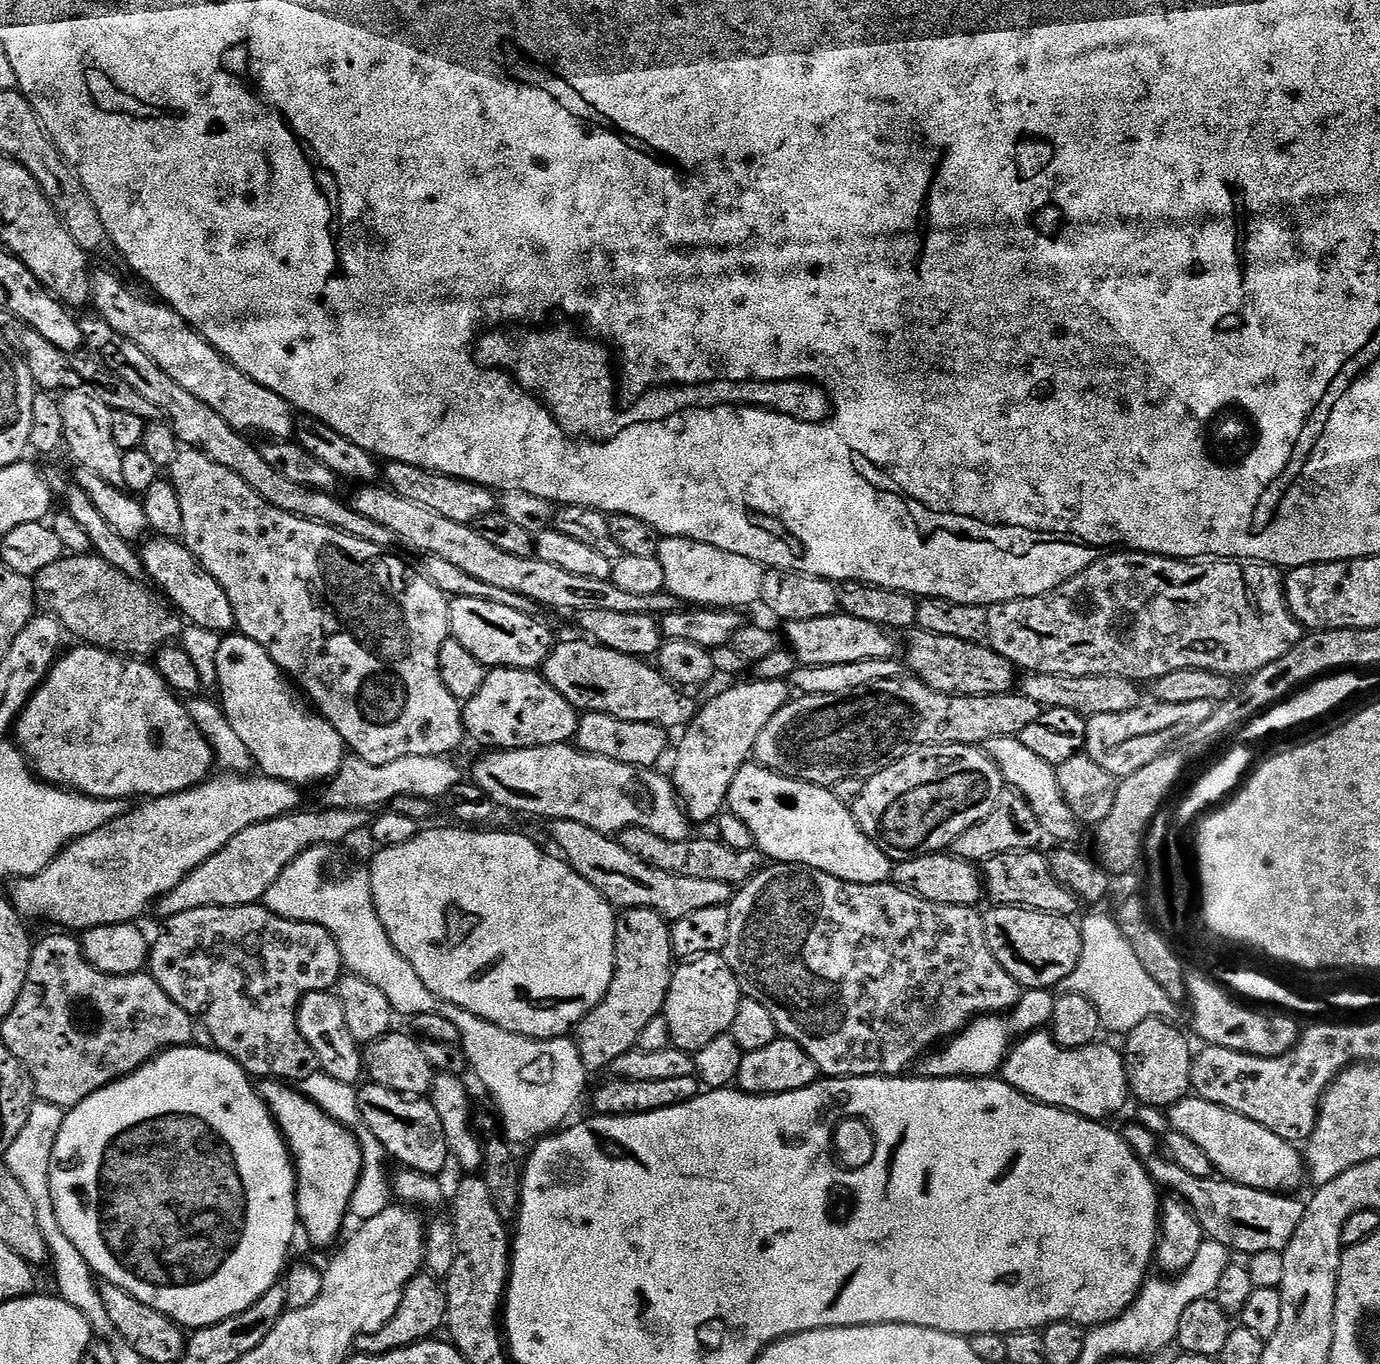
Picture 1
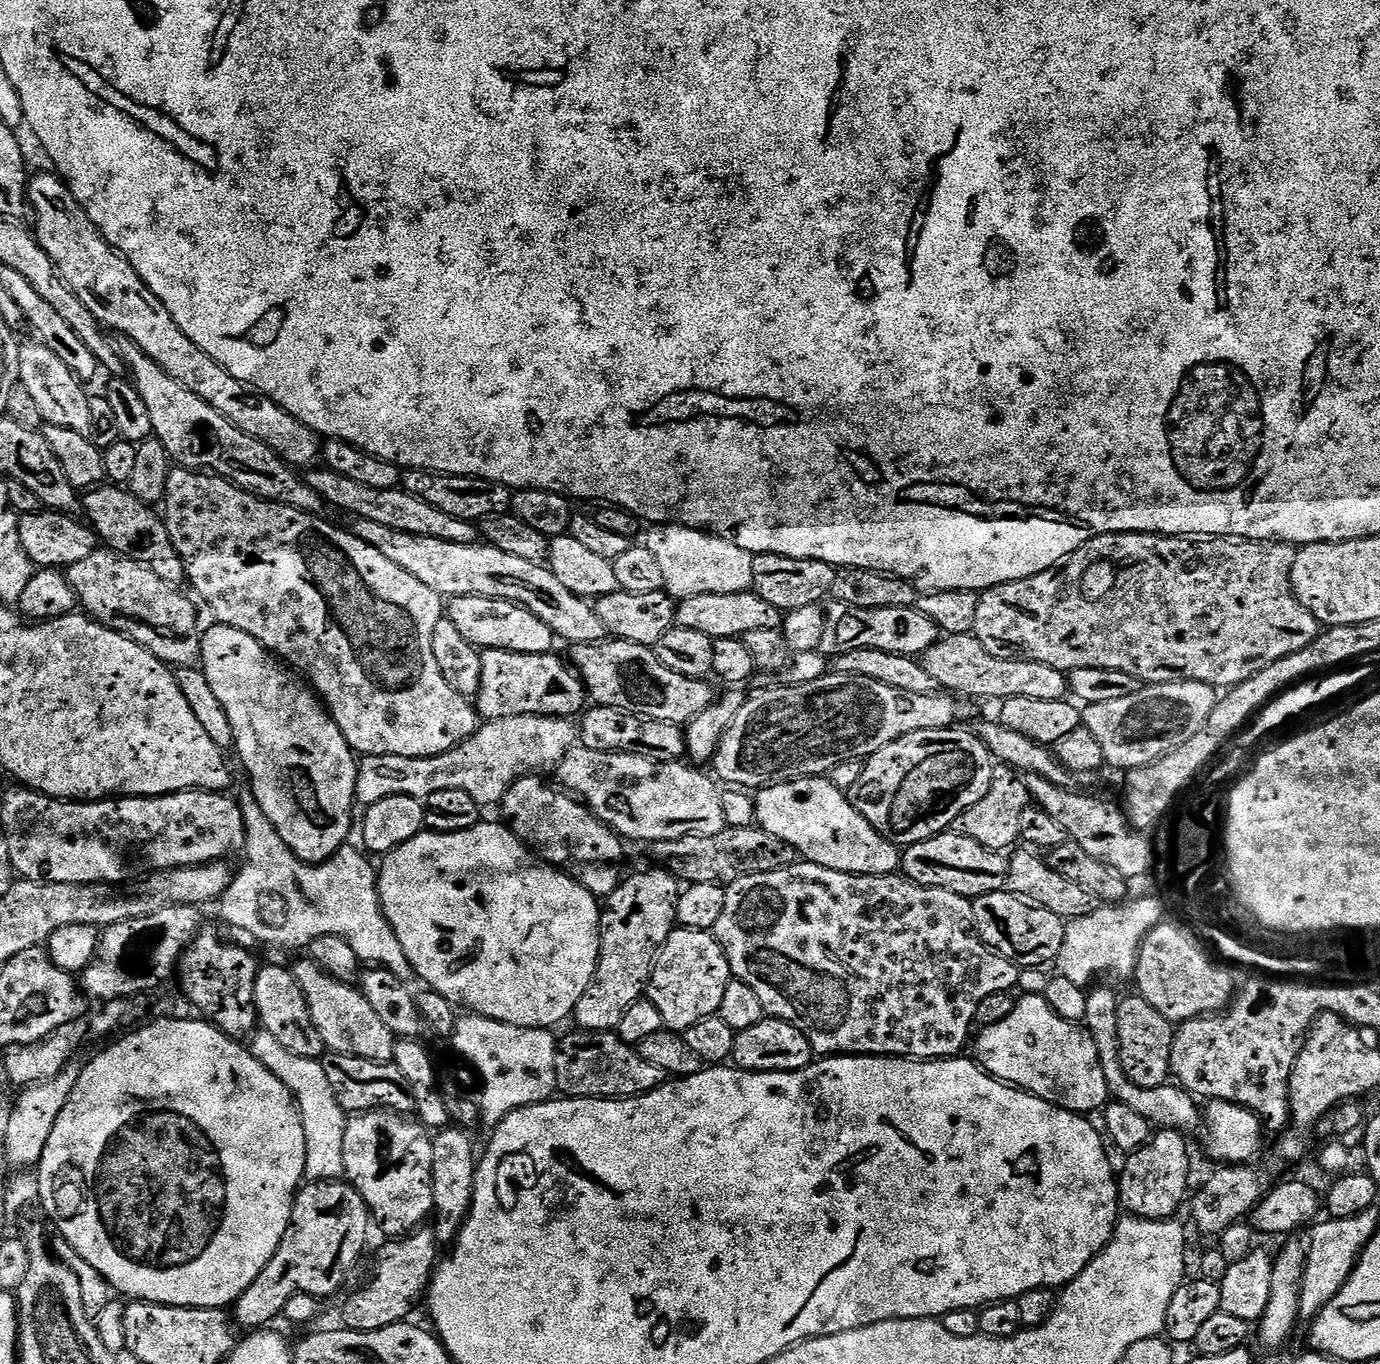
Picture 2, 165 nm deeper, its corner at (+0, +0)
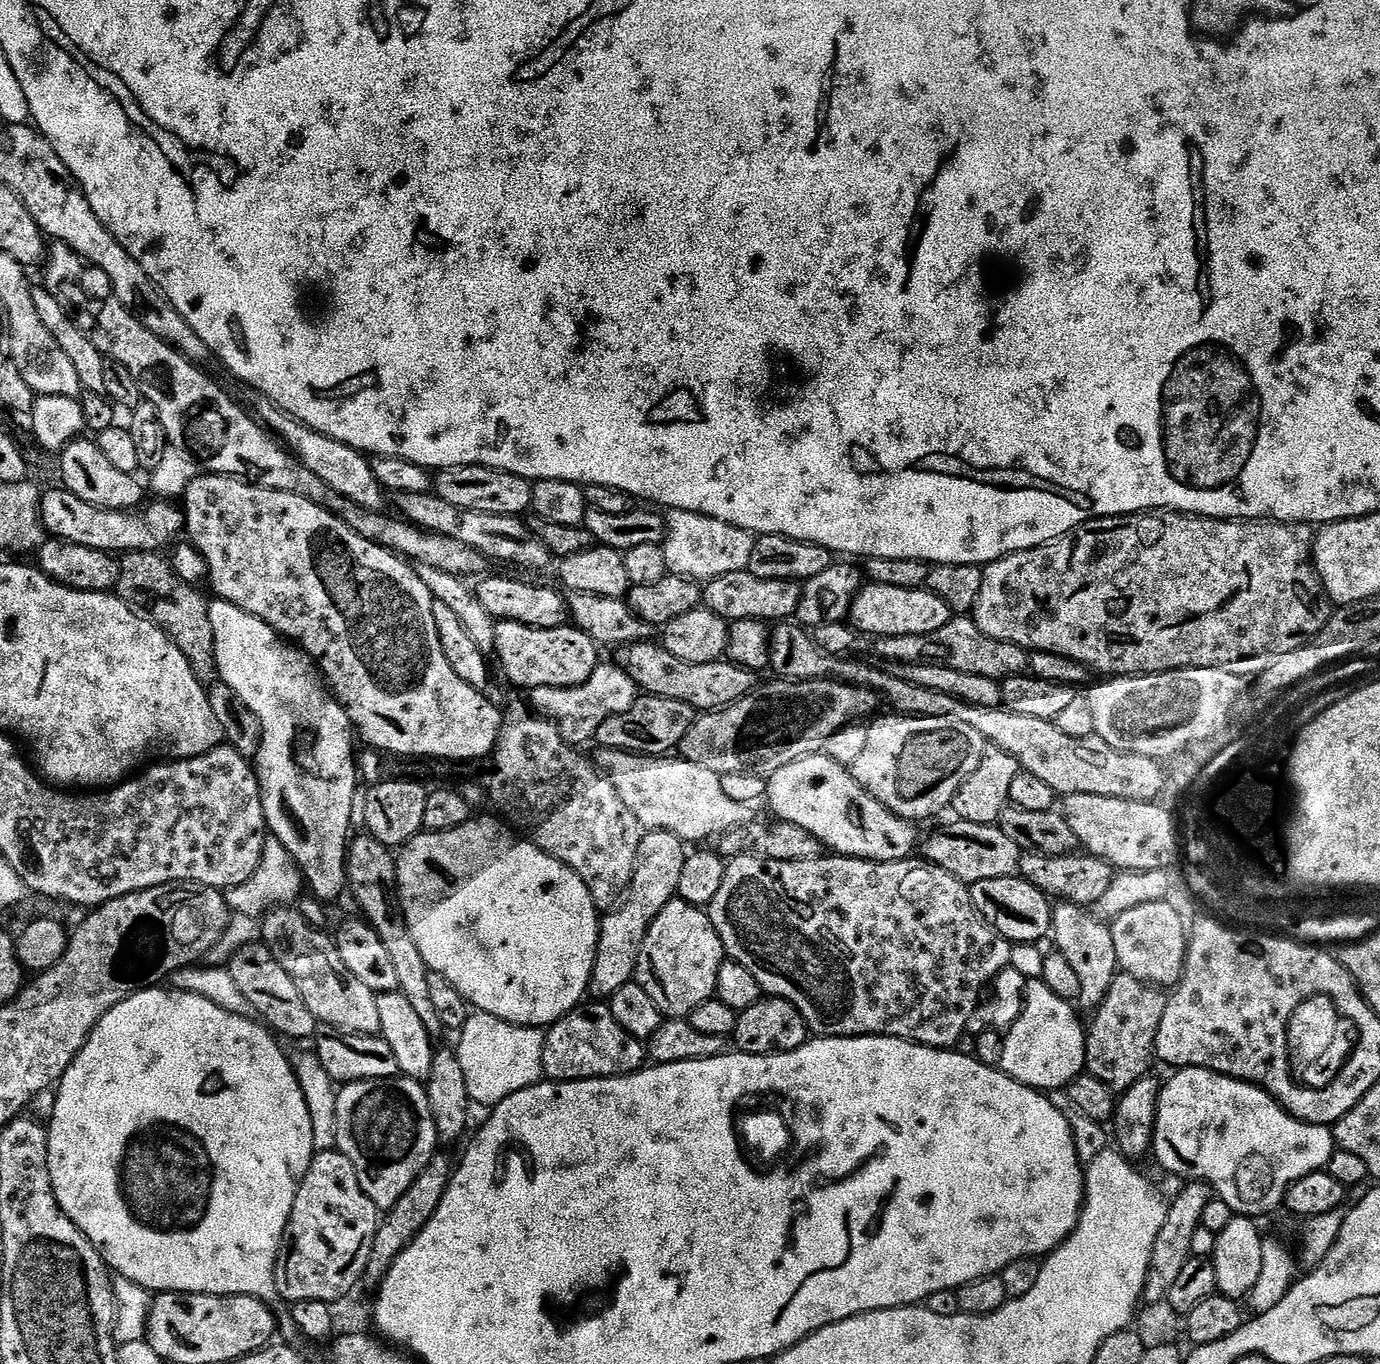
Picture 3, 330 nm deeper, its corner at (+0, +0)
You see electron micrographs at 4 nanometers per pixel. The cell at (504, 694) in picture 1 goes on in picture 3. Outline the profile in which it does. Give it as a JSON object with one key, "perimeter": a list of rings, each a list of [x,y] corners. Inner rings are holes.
{"perimeter":[[[499,621],[496,625],[496,647],[494,656],[500,659],[500,668],[504,676],[512,684],[520,688],[577,688],[582,686],[594,674],[598,663],[598,645],[582,629],[575,626],[565,626],[554,630],[531,628],[522,622]]]}

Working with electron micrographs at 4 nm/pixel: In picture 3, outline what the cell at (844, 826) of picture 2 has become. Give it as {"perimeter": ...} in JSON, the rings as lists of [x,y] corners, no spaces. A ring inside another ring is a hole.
{"perimeter":[[[827,754],[807,756],[798,762],[790,762],[790,766],[782,766],[778,774],[768,777],[768,795],[766,804],[777,812],[779,819],[785,824],[802,826],[814,838],[824,843],[825,849],[841,856],[855,856],[858,860],[877,860],[878,862],[894,862],[907,860],[917,851],[917,825],[910,820],[895,816],[882,802],[878,802],[868,791],[853,778],[845,765],[834,762]]]}

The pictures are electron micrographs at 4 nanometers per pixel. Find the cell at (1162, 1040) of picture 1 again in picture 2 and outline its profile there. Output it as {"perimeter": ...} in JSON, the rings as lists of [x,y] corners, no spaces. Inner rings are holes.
{"perimeter":[[[1143,995],[1123,997],[1118,1010],[1118,1038],[1120,1039],[1120,1056],[1123,1073],[1138,1087],[1162,1087],[1169,1083],[1173,1075],[1173,1048],[1178,1035],[1172,1021],[1166,1019],[1144,999]]]}

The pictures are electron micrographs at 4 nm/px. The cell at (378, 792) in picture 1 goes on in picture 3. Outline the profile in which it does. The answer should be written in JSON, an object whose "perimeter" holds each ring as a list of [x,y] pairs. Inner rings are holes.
{"perimeter":[[[597,663],[594,674],[582,686],[577,688],[533,688],[530,704],[539,715],[555,722],[564,736],[565,742],[581,746],[596,735],[598,726],[614,714],[622,714],[634,706],[638,699],[638,689],[633,680],[615,663]]]}

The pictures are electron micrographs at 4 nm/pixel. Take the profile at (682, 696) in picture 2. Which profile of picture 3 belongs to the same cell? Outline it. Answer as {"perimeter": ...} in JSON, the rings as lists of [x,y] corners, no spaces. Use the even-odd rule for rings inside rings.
{"perimeter":[[[641,642],[625,646],[615,653],[615,663],[623,668],[641,693],[670,698],[674,702],[686,702],[692,708],[707,714],[727,708],[757,687],[757,677],[753,673],[727,659],[691,664],[674,658],[674,654],[670,654],[664,647],[656,645],[655,648],[654,645],[652,642]]]}

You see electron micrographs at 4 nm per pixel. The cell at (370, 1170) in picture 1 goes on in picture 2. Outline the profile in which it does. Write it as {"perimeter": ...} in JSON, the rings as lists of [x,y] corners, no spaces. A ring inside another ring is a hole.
{"perimeter":[[[280,1050],[276,1064],[271,1065],[278,1077],[295,1096],[304,1120],[304,1133],[308,1142],[308,1154],[304,1175],[309,1181],[339,1180],[345,1175],[344,1135],[348,1130],[349,1117],[340,1104],[339,1095],[328,1077],[328,1069],[320,1060],[311,1060],[302,1054]]]}

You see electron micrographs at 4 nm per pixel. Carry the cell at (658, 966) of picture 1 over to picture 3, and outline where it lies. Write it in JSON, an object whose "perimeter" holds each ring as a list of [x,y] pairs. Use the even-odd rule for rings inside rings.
{"perimeter":[[[648,830],[641,835],[638,858],[634,862],[634,878],[632,885],[628,887],[627,897],[616,911],[607,913],[600,921],[600,937],[596,947],[596,961],[592,967],[592,983],[590,985],[591,995],[596,995],[593,997],[611,998],[615,992],[622,990],[622,986],[633,983],[636,975],[636,963],[650,926],[658,918],[660,911],[671,900],[677,899],[678,882],[682,882],[682,866],[689,857],[689,853],[684,852],[684,848],[686,848],[685,841],[669,832]]]}

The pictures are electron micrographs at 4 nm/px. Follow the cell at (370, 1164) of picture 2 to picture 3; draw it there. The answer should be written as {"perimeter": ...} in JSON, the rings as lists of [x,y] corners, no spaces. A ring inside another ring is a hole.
{"perimeter":[[[407,1078],[353,1080],[337,1091],[336,1109],[336,1148],[350,1158],[350,1166],[358,1174],[358,1186],[376,1209],[392,1208],[438,1152],[427,1087]]]}

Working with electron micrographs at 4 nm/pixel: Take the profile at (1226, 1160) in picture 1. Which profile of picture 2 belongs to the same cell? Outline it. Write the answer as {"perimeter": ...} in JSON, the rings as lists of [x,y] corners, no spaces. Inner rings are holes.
{"perimeter":[[[1112,1008],[1112,1016],[1100,1016],[1100,1020],[1112,1020],[1112,1032],[1098,1032],[1094,1038],[1100,1050],[1104,1072],[1107,1074],[1108,1087],[1115,1094],[1117,1101],[1134,1110],[1136,1114],[1142,1115],[1149,1123],[1168,1130],[1191,1132],[1190,1130],[1196,1129],[1199,1124],[1201,1127],[1204,1118],[1202,1110],[1201,1108],[1199,1110],[1197,1099],[1187,1089],[1174,1084],[1167,1084],[1162,1087],[1138,1087],[1132,1080],[1122,1076],[1120,1039],[1118,1038],[1118,1010]]]}

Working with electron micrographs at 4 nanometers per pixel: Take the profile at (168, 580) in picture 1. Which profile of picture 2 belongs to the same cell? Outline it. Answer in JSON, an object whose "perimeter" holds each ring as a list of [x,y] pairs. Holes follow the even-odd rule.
{"perimeter":[[[108,482],[103,486],[93,487],[83,497],[82,506],[84,510],[88,510],[96,534],[103,541],[109,540],[106,542],[110,545],[111,551],[120,552],[124,556],[133,556],[135,560],[150,566],[160,578],[166,578],[171,584],[180,586],[185,583],[184,560],[168,533],[165,517],[161,513],[159,516],[155,512],[157,509],[141,500],[135,491]]]}

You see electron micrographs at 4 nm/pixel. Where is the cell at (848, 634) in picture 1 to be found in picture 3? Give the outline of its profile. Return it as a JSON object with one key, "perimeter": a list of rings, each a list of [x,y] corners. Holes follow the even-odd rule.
{"perimeter":[[[869,583],[861,589],[852,604],[850,613],[851,627],[857,633],[864,632],[871,638],[889,636],[925,636],[934,634],[934,630],[942,630],[954,614],[934,593],[924,588],[902,588],[900,586],[882,586],[881,584]]]}

